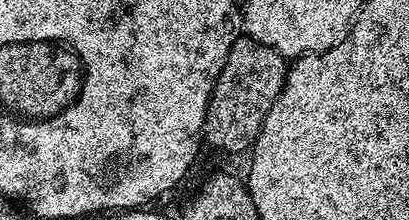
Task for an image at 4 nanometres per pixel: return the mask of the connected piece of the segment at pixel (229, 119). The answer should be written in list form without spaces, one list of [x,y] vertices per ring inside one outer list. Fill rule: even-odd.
[[[246,36],[238,38],[225,60],[225,68],[221,68],[221,76],[215,81],[207,105],[203,125],[206,145],[211,145],[215,150],[224,150],[227,154],[250,151],[255,137],[261,132],[261,124],[269,108],[273,108],[281,92],[288,69],[283,55],[273,48]]]

